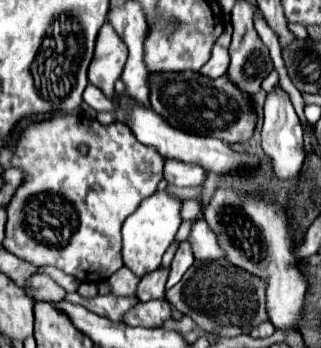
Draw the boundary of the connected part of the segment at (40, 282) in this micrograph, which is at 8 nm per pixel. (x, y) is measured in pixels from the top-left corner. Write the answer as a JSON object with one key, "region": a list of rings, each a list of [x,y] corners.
{"region":[[[35,275],[31,281],[29,281],[29,289],[31,289],[31,293],[35,295],[35,299],[39,299],[39,301],[61,301],[65,295],[67,295],[67,291],[61,287],[61,285],[57,285],[49,275]]]}

